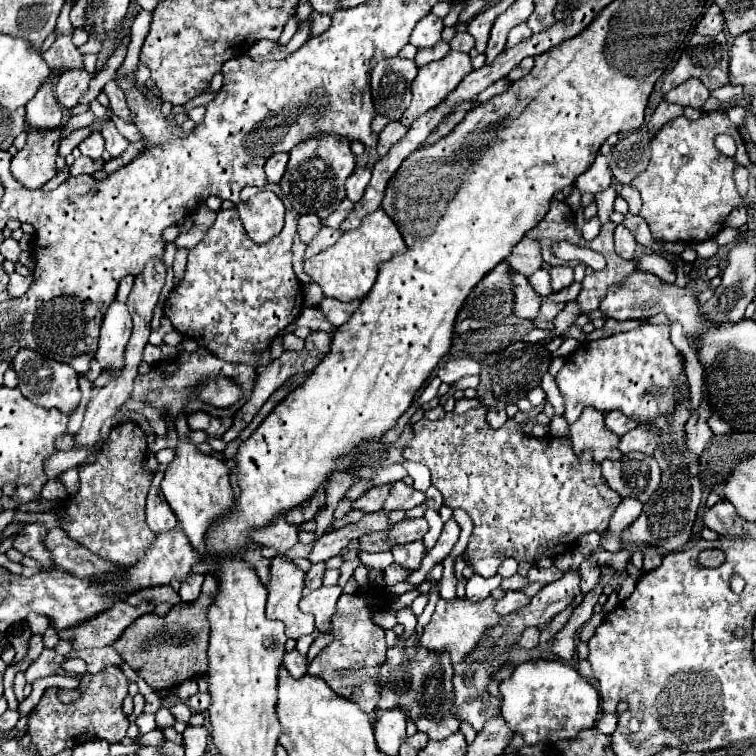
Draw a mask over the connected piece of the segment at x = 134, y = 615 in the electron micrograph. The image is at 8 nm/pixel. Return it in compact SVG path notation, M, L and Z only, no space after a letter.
M116 599L108 611L102 611L102 615L86 619L84 623L80 623L76 627L62 629L60 637L74 639L76 651L106 647L106 645L112 645L120 637L120 633L124 633L124 629L130 627L140 615L146 615L152 611L154 611L154 603L144 601L136 607L132 607L132 605Z

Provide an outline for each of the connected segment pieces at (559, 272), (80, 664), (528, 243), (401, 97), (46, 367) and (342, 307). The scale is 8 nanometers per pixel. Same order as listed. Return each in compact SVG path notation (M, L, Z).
M552 267L550 269L550 281L552 281L554 291L560 291L560 289L568 287L568 283L574 281L572 269L568 269L568 267Z
M79 658L66 659L62 663L62 668L66 672L74 672L77 675L84 675L87 671L85 661Z
M524 237L524 239L512 249L512 253L506 257L506 263L510 265L512 271L530 277L534 271L538 271L538 269L542 267L540 247L536 245L534 239Z
M382 59L372 71L372 101L376 115L398 121L412 101L410 85L418 73L414 61Z
M24 349L16 355L14 363L12 363L14 371L20 377L18 389L22 391L22 395L26 399L30 399L32 403L46 407L46 409L58 409L62 413L72 413L78 403L80 403L80 387L78 387L78 375L72 371L70 365L58 363L54 359L46 359L42 355L38 355L32 349Z
M324 297L320 303L318 303L318 309L322 311L322 315L326 317L326 321L330 321L330 325L334 329L338 329L340 325L344 325L352 313L358 309L360 301L352 301L352 303L342 303L342 301L336 301L336 299L330 299L330 297Z

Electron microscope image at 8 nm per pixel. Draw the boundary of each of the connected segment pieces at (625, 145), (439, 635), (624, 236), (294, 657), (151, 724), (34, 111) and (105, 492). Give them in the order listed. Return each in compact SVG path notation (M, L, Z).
M644 125L612 147L610 169L614 179L622 185L632 183L632 179L638 177L648 167L648 159L650 159L650 135Z
M488 597L480 603L468 603L468 599L450 599L450 601L440 599L436 603L432 621L424 627L424 635L420 641L422 647L428 651L448 651L452 665L462 663L462 659L468 653L472 653L472 649L476 649L476 645L482 641L486 629L490 629L498 623L494 605L496 605L494 597Z
M624 225L616 227L616 231L614 231L614 245L616 245L616 253L622 259L634 259L634 255L636 255L636 239Z
M298 649L284 655L284 665L290 671L290 675L296 677L296 679L300 679L300 677L304 677L308 673L306 671L308 669L308 659L306 659L306 655L300 655Z
M142 713L138 719L136 719L136 725L138 725L138 731L140 735L156 729L156 721L154 721L154 715L152 713Z
M52 69L50 75L46 77L46 81L42 83L40 91L36 93L36 97L32 97L30 103L26 105L26 123L28 125L42 127L42 129L52 129L52 127L62 125L64 109L58 105L58 101L54 97L54 89L52 89L56 77L58 77L58 71Z
M132 423L112 429L104 441L98 461L80 469L80 491L68 499L62 529L92 553L118 563L134 565L152 547L156 533L146 525L146 495L152 473L142 469L146 457L146 433Z

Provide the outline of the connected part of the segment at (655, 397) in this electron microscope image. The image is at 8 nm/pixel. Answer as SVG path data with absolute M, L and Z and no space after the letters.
M642 325L628 333L618 333L598 341L584 341L566 359L564 367L556 375L558 389L566 401L564 419L568 423L574 423L584 407L596 407L600 411L618 409L632 419L640 419L642 423L654 423L656 415L672 411L672 401L676 401L680 381L682 381L682 361L678 349L670 341L668 325Z

